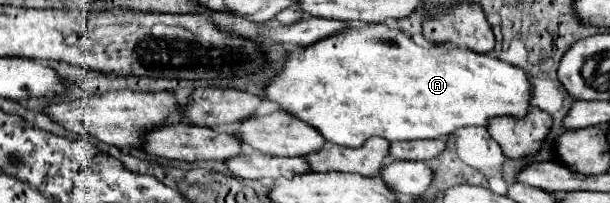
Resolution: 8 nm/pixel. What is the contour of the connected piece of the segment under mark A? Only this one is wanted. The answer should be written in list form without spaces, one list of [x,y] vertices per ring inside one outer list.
[[[352,23],[346,31],[306,47],[304,55],[286,55],[286,71],[274,75],[268,83],[266,99],[316,127],[330,143],[362,147],[370,137],[384,137],[388,141],[440,139],[450,137],[462,127],[486,127],[492,117],[524,119],[532,99],[532,83],[524,69],[492,55],[450,44],[434,44],[424,49],[402,31],[388,29],[386,25]]]

